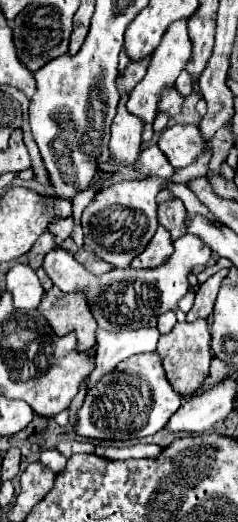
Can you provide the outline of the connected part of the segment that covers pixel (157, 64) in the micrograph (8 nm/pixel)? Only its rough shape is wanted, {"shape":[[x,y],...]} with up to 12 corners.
{"shape":[[186,20],[166,30],[146,76],[132,88],[128,112],[153,136],[164,88],[192,56]]}

